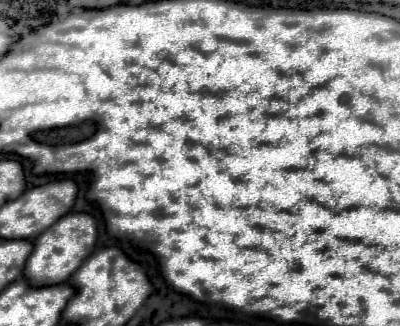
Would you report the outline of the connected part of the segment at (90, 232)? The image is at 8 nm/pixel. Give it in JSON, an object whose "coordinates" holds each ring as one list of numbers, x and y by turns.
{"coordinates":[[72,212,62,216,54,226,50,226,38,240,34,240,34,250,26,262,24,276,34,286,58,284,70,280,70,276,80,268,80,264,92,254,98,242,98,224,92,214,86,212]]}

